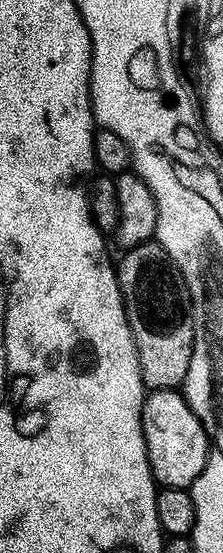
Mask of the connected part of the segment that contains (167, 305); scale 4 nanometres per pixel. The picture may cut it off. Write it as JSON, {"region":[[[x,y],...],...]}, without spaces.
{"region":[[[155,240],[123,251],[116,266],[116,279],[124,301],[124,311],[136,345],[142,380],[149,391],[183,387],[194,348],[192,300],[180,271]]]}

